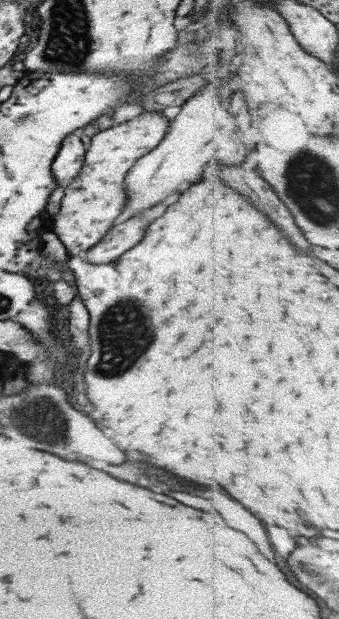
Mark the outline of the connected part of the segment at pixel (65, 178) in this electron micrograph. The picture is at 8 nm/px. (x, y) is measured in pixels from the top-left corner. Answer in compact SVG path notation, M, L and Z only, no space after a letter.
M76 129L62 141L60 151L52 162L52 173L58 186L66 188L79 176L85 159L86 147L82 143L82 129Z

